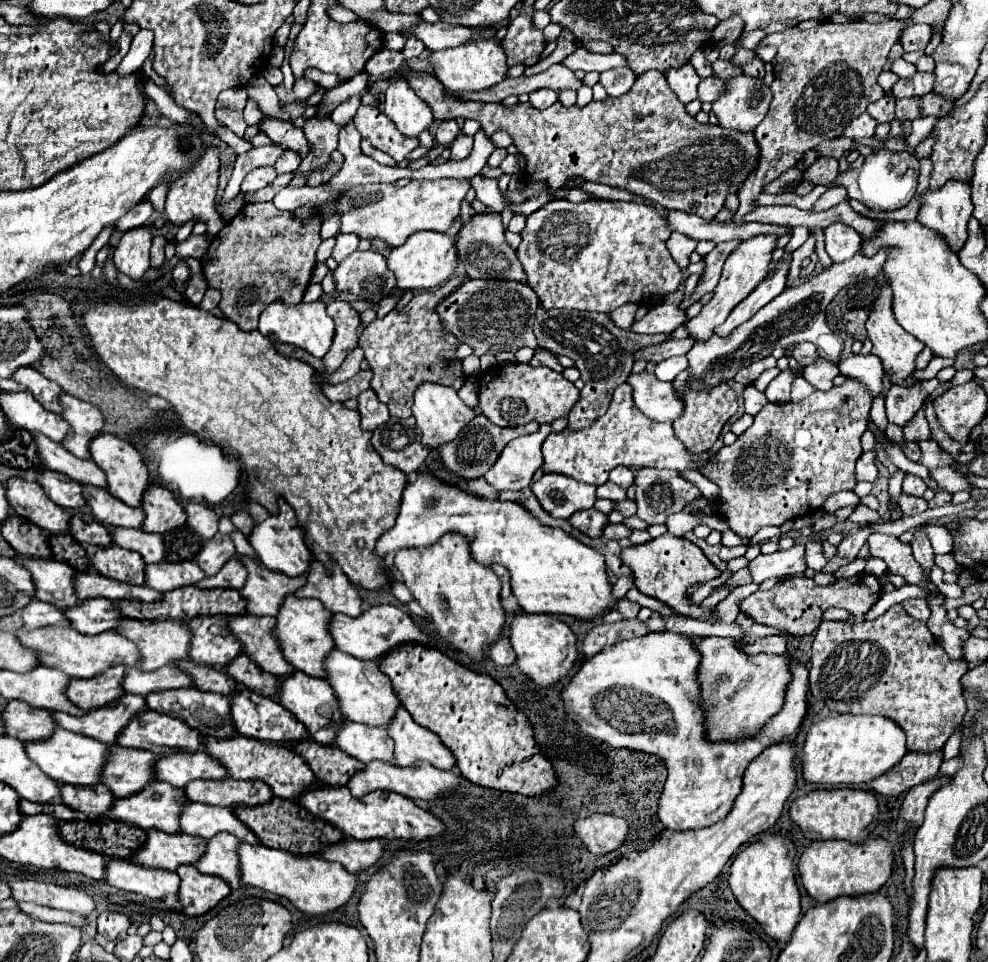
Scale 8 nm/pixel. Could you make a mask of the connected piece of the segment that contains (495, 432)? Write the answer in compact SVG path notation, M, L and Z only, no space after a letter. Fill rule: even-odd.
M475 416L475 420L471 420L471 424L465 428L463 436L459 436L459 440L453 440L451 444L445 444L443 448L439 448L439 456L445 464L445 468L449 472L455 472L459 478L463 480L473 480L473 478L481 478L497 460L497 456L501 454L501 450L507 446L509 440L519 438L523 434L531 434L539 430L539 422L529 422L525 426L517 426L517 428L501 428L491 424L485 416Z

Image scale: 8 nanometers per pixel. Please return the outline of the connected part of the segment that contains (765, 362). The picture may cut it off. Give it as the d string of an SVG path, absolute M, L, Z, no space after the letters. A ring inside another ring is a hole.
M763 358L763 360L759 360L759 362L755 362L755 364L751 364L751 366L743 368L743 370L739 370L739 372L735 374L735 382L743 384L743 386L749 386L749 384L755 382L755 378L757 378L763 370L773 368L775 364L777 364L775 358Z

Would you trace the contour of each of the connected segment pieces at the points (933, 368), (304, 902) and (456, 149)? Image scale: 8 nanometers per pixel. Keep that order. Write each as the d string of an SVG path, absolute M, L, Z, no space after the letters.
M933 356L926 369L915 370L913 373L913 378L915 378L915 380L930 380L932 378L935 378L941 369L953 366L954 363L955 358Z
M241 844L239 860L241 860L243 884L257 886L265 892L285 898L307 916L325 916L329 912L339 910L351 900L351 896L359 886L355 874L347 872L341 864L327 862L319 856L291 856L289 852L279 852L263 844L259 846Z
M461 134L451 146L451 160L463 160L471 154L471 150L473 150L473 136Z

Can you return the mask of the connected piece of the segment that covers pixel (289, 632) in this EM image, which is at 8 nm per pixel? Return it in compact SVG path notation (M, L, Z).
M291 596L291 600L287 600L287 604L283 604L283 612L279 612L279 616L277 616L275 636L281 644L285 660L289 664L293 664L295 670L301 670L313 678L327 676L323 662L335 650L335 642L329 632L331 620L333 620L333 614L329 610L325 610L325 606L319 600L301 600L297 596Z

